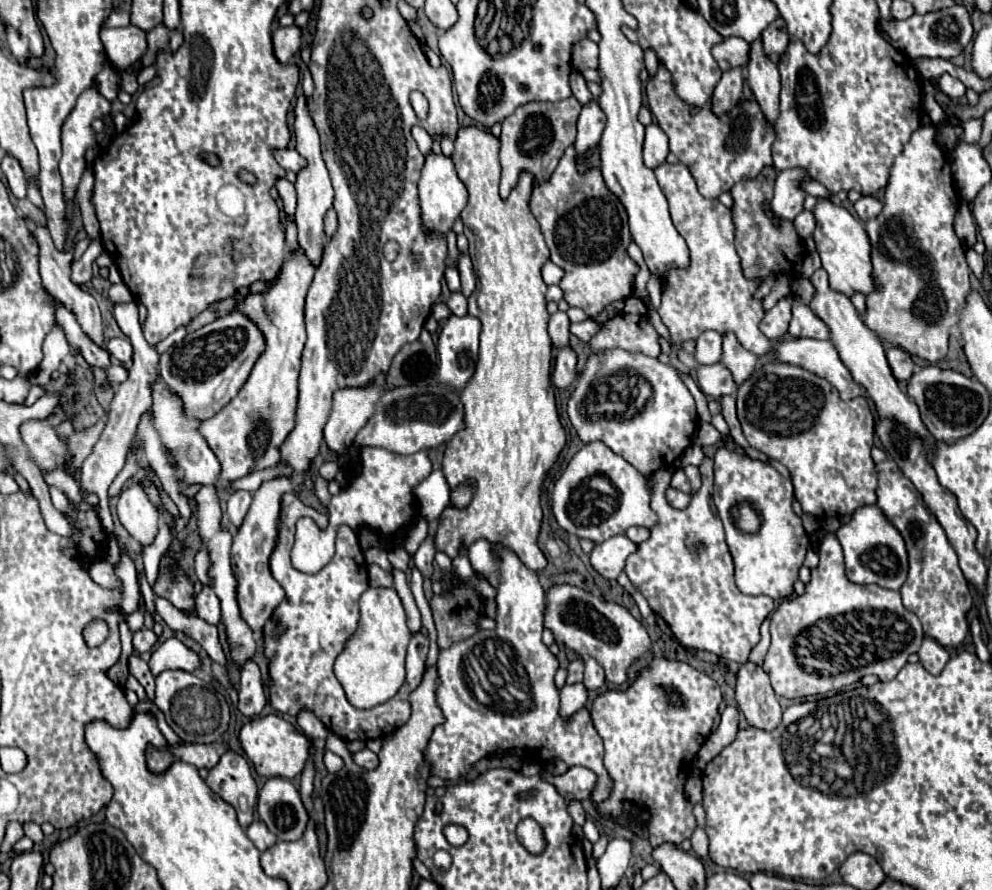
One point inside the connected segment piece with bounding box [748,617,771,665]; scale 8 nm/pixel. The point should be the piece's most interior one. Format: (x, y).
(757, 655)

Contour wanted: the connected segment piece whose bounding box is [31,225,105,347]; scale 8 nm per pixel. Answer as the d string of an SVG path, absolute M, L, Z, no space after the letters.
M35 225L35 229L31 231L33 239L37 241L39 245L39 275L43 279L43 287L53 295L57 297L59 301L63 301L75 315L77 315L77 321L79 325L83 327L83 331L99 345L105 347L103 343L103 323L101 323L101 313L99 313L99 307L97 307L97 301L85 293L79 285L75 285L71 281L71 261L73 261L73 255L69 251L59 251L55 245L53 245L53 239L49 235L49 229L43 227L43 225Z

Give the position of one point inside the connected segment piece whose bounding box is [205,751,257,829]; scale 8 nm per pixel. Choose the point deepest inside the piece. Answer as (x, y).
(231, 779)

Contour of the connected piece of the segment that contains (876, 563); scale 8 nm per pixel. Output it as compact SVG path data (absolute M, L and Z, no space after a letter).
M877 505L859 507L847 525L841 525L835 531L843 547L845 557L845 575L859 585L879 585L885 589L897 591L907 579L907 549L899 531L887 523Z

